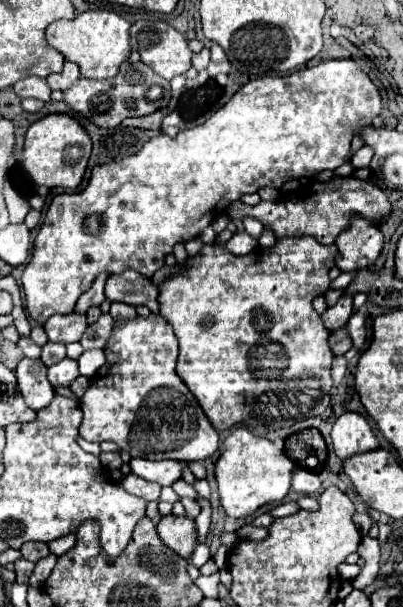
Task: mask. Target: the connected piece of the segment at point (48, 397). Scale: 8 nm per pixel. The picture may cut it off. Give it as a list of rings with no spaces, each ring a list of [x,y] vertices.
[[[22,359],[16,367],[16,379],[20,393],[30,409],[38,411],[46,407],[54,397],[54,387],[46,377],[46,365],[40,359]]]

